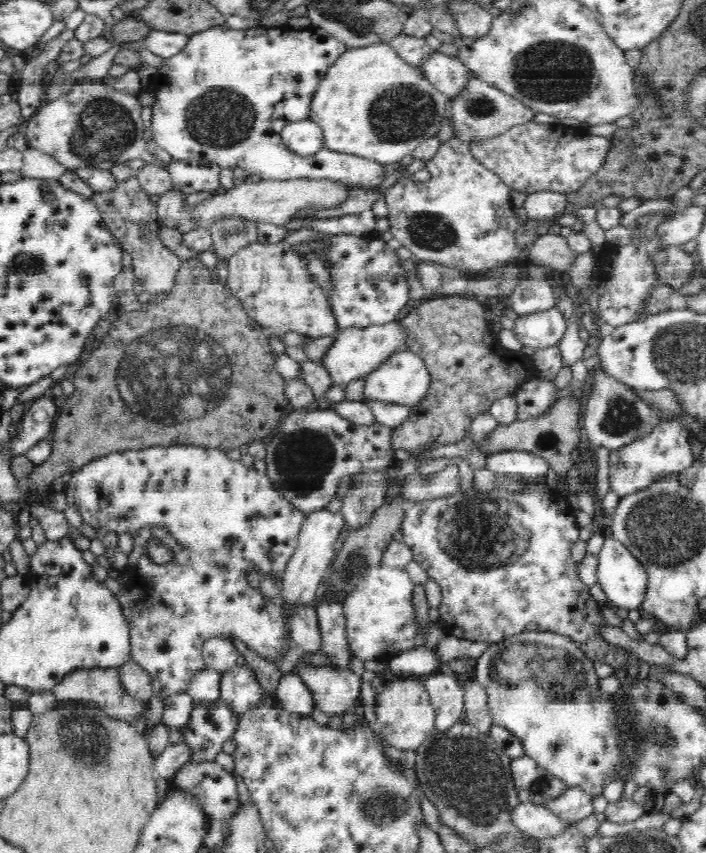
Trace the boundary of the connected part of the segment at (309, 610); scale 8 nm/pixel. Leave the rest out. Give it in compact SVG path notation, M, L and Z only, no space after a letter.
M312 605L298 608L290 620L286 618L286 627L291 635L291 641L302 650L316 653L321 650L321 633L317 613Z

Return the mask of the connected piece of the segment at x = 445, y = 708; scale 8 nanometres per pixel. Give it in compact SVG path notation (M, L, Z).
M441 669L424 678L426 691L435 710L437 731L446 731L465 712L464 686L457 674Z

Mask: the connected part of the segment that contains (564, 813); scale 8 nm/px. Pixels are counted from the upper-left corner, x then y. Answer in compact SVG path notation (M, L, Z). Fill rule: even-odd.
M567 785L563 795L545 802L545 807L556 813L562 820L576 823L594 812L592 795L586 790Z

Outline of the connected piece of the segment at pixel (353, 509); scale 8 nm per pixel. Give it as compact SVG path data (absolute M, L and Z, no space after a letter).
M388 471L356 473L352 477L352 487L342 499L340 512L345 518L348 532L363 527L378 510L382 503L386 503Z

